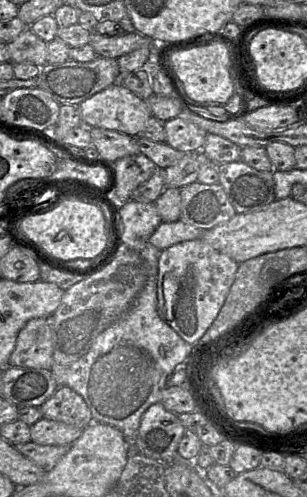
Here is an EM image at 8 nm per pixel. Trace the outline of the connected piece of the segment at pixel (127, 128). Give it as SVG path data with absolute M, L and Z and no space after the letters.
M120 83L94 94L78 105L82 124L129 136L139 136L151 118L146 100Z

